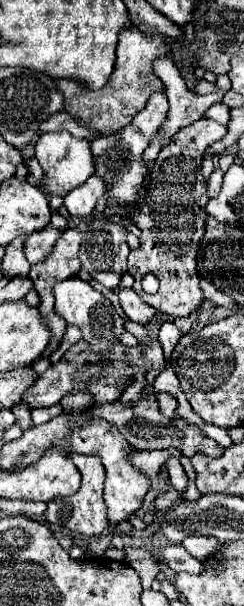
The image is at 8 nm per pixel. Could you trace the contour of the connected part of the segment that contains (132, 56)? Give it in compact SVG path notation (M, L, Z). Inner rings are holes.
M138 26L124 28L118 36L118 48L116 48L116 66L112 76L108 78L106 86L100 90L90 90L88 86L76 82L76 80L58 80L58 90L64 96L64 110L72 116L80 118L90 130L96 130L98 134L112 134L132 122L132 118L146 106L150 94L164 90L162 80L154 74L152 62L156 58L166 56L166 40L160 34L144 34Z

